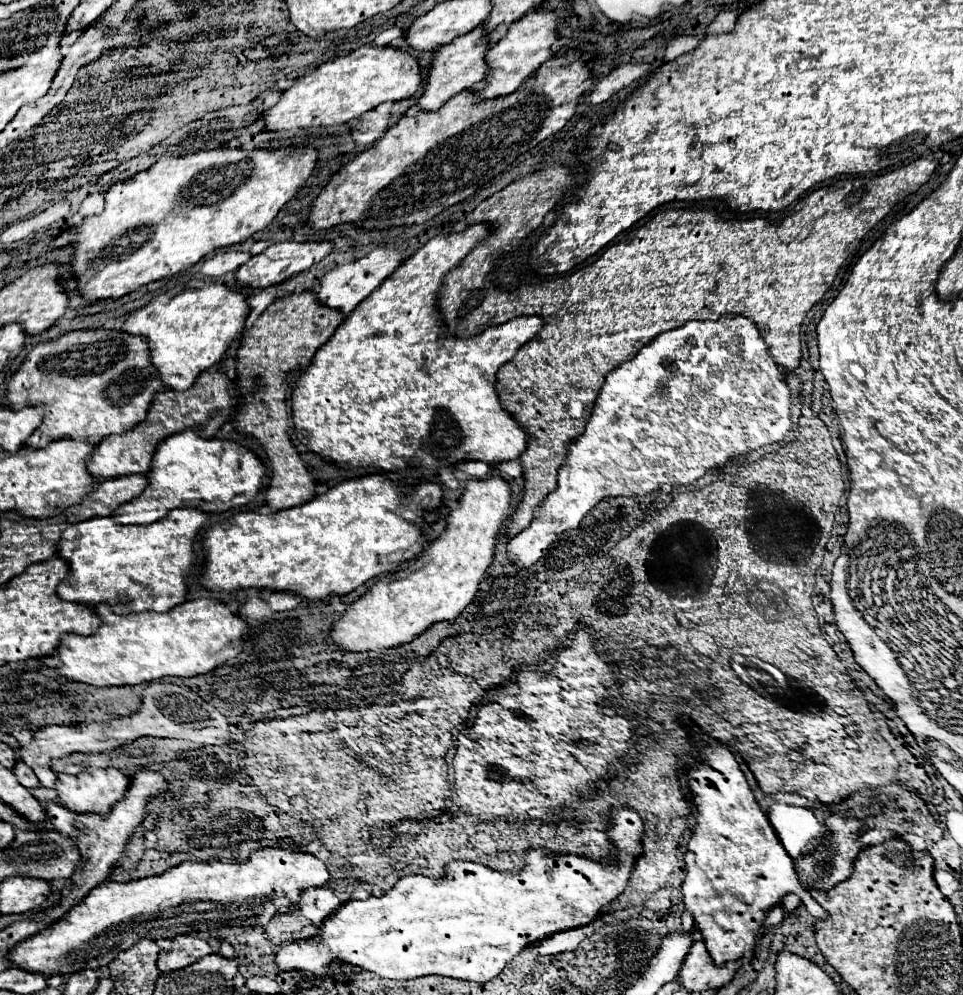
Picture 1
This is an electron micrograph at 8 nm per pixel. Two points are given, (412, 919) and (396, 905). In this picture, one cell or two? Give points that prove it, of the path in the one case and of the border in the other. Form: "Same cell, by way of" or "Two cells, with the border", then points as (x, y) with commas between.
Same cell, by way of (405, 911)

